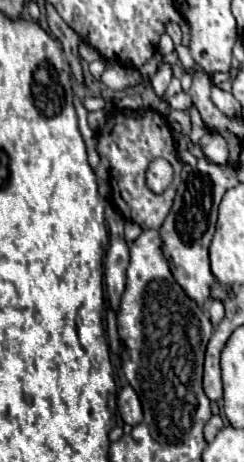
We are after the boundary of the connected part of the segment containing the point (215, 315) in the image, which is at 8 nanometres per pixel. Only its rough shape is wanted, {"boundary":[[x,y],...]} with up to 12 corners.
{"boundary":[[219,300],[209,304],[209,320],[217,324],[225,316],[223,304]]}

